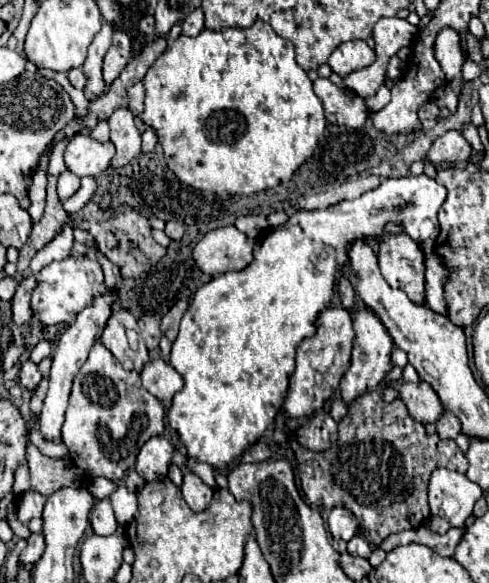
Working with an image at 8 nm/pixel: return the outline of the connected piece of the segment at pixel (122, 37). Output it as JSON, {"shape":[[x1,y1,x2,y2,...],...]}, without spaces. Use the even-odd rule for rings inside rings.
{"shape":[[115,31,113,33,113,45,109,47,105,61,103,61,103,79,105,83,113,83,117,75,125,69,131,57,131,39,125,31]]}

